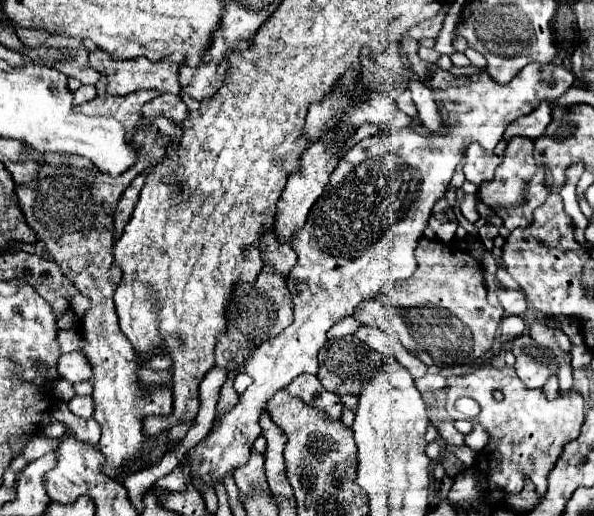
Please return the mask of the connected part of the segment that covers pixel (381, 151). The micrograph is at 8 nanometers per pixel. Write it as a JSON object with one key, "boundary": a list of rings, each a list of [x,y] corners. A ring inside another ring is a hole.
{"boundary":[[[404,37],[402,49],[410,59],[410,71],[428,89],[436,93],[438,101],[444,103],[444,109],[448,111],[448,115],[442,119],[446,131],[442,136],[434,135],[432,138],[416,135],[410,127],[400,131],[380,131],[374,137],[356,143],[342,157],[340,167],[336,167],[336,171],[330,177],[330,185],[324,189],[324,195],[312,205],[306,225],[300,231],[296,231],[294,249],[298,255],[298,263],[288,273],[288,289],[292,293],[292,305],[294,305],[294,323],[288,325],[276,339],[262,343],[252,353],[248,363],[244,365],[244,371],[254,379],[252,385],[240,395],[238,405],[218,419],[214,431],[190,451],[188,463],[192,463],[192,477],[200,477],[210,487],[214,485],[214,479],[224,481],[226,473],[232,473],[236,467],[240,467],[240,463],[244,463],[244,459],[248,459],[248,451],[252,443],[262,433],[258,419],[260,413],[268,409],[268,399],[272,399],[272,395],[280,387],[290,385],[298,375],[318,373],[316,355],[326,343],[328,329],[334,327],[344,317],[352,315],[358,303],[366,299],[374,299],[380,293],[388,293],[396,283],[412,277],[412,273],[416,271],[414,249],[422,237],[422,231],[428,225],[434,203],[444,197],[456,167],[462,163],[466,147],[472,141],[476,141],[482,145],[486,155],[492,155],[496,143],[502,139],[506,127],[512,121],[532,113],[546,99],[558,99],[572,85],[572,73],[568,69],[556,65],[536,65],[536,63],[524,67],[516,75],[516,79],[512,79],[512,83],[508,85],[494,83],[492,79],[488,79],[486,71],[480,71],[472,77],[456,79],[448,71],[442,71],[436,65],[428,65],[424,59],[420,59],[418,41]]]}

